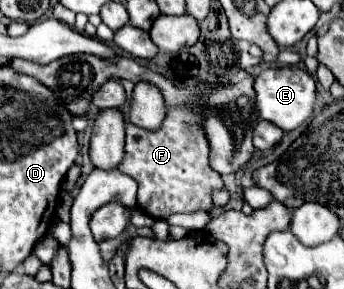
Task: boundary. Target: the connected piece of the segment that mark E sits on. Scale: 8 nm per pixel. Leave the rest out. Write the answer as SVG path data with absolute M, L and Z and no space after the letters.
M266 68L256 76L254 88L256 88L256 106L260 112L260 118L276 124L284 132L298 128L314 112L316 84L314 84L314 78L300 68L280 68L280 70Z

